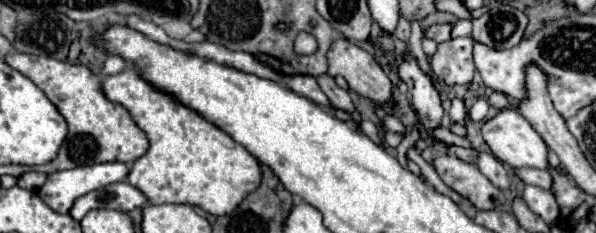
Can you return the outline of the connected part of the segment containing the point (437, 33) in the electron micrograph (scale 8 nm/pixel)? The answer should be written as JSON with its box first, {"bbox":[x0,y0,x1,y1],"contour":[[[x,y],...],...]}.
{"bbox":[426,24,452,42],"contour":[[[440,24],[440,26],[430,26],[426,36],[432,38],[434,42],[444,42],[450,40],[450,32],[452,32],[452,24]]]}

